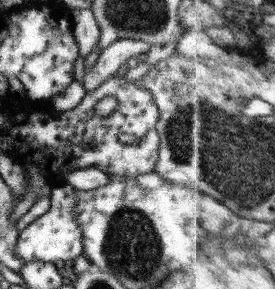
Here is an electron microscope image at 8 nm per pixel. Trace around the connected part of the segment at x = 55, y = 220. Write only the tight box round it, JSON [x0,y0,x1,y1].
[16,183,83,264]

